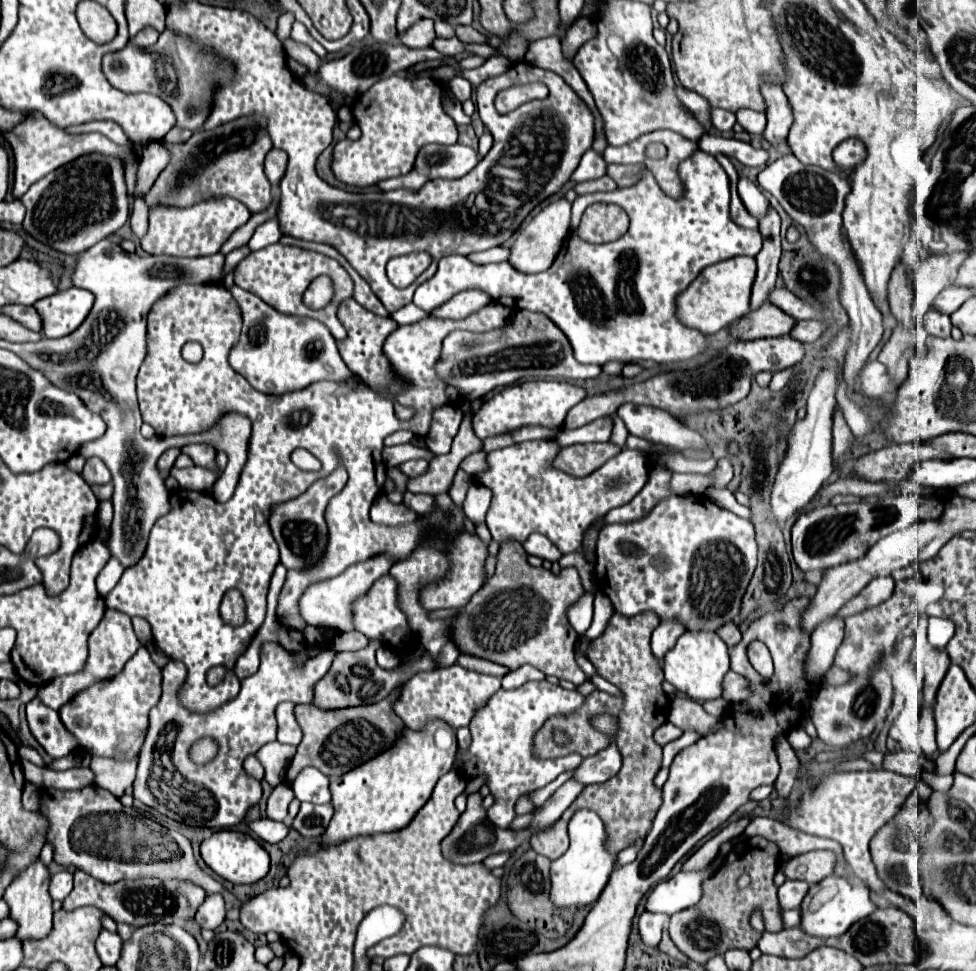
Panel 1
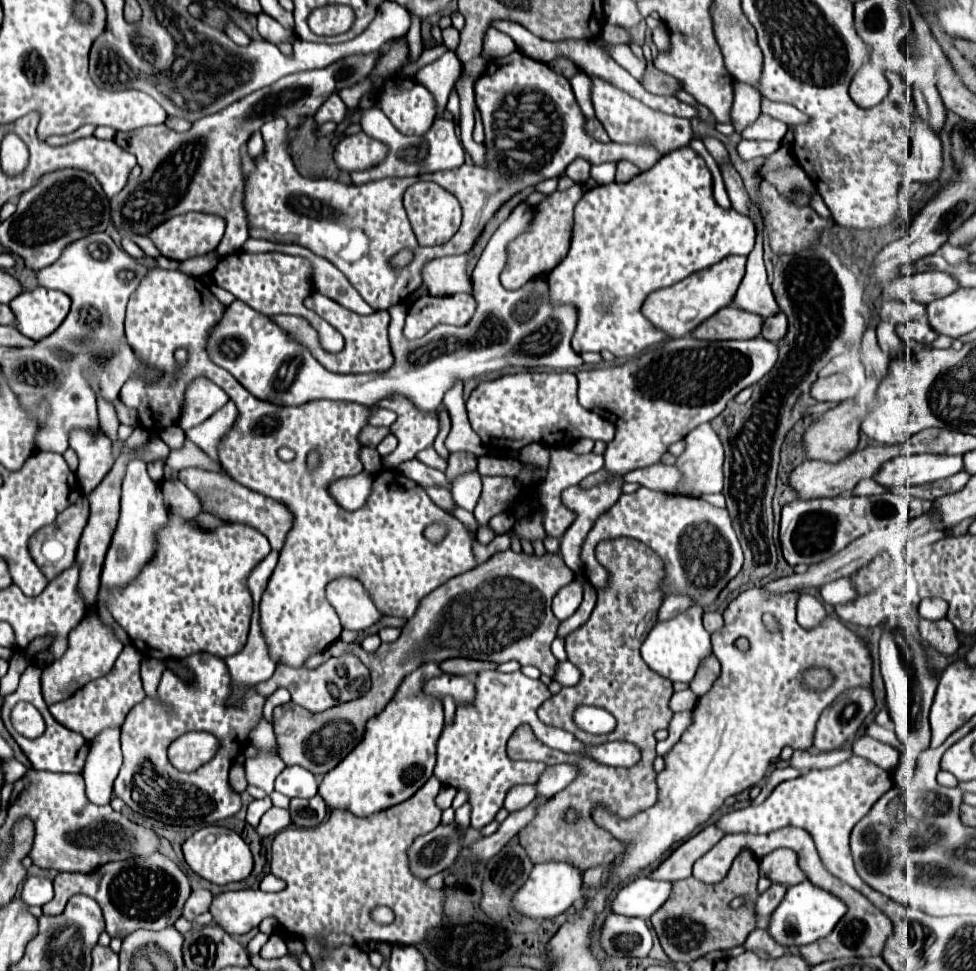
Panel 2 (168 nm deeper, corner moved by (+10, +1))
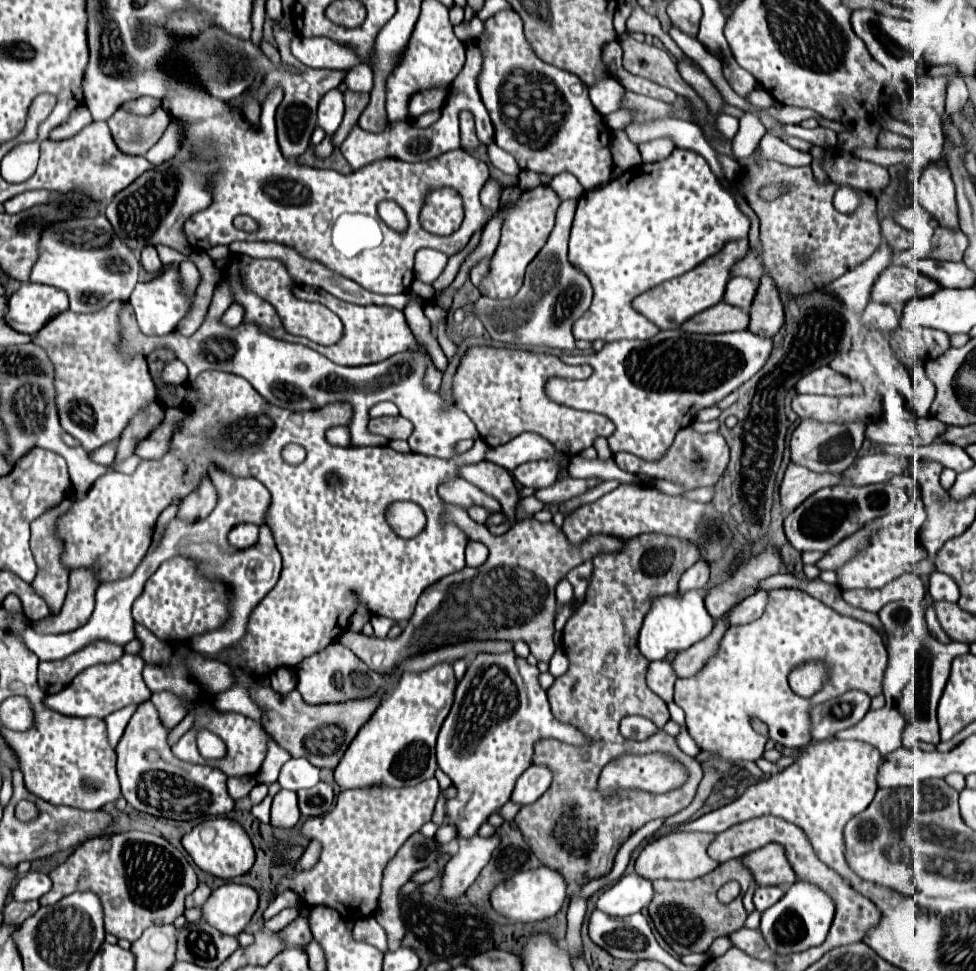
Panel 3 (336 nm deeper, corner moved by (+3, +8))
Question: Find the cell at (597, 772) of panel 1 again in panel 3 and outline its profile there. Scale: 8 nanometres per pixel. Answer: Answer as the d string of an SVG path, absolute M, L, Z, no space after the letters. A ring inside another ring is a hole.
M529 766L521 778L515 784L515 790L511 794L511 802L525 806L529 802L535 802L551 784L551 772L545 766Z

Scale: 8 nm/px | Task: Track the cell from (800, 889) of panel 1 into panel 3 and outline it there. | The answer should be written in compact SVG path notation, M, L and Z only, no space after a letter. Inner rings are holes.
M759 886L753 894L753 904L759 912L763 912L765 908L773 906L779 898L783 896L783 888L777 888L777 886Z

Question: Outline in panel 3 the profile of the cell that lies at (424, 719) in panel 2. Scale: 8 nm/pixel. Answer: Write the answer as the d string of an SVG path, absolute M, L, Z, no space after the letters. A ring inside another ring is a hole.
M449 662L435 664L423 672L405 672L391 694L383 698L361 732L353 738L353 744L349 744L345 756L335 768L335 782L341 790L373 784L403 788L433 778L437 770L433 748L437 732L453 704L455 686L457 680Z

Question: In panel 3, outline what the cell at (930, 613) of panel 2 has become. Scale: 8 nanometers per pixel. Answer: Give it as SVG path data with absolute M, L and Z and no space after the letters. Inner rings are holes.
M935 572L929 580L929 594L933 600L947 600L957 602L959 600L959 586L951 576L945 576L943 572Z

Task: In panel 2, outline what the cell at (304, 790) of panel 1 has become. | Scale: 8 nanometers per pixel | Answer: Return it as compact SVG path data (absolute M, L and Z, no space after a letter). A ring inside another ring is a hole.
M294 765L294 767L286 767L282 771L282 775L278 775L276 791L286 795L286 797L310 799L310 797L316 795L318 783L316 783L316 777L310 771Z

